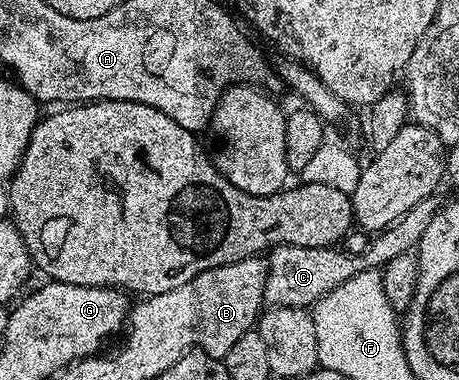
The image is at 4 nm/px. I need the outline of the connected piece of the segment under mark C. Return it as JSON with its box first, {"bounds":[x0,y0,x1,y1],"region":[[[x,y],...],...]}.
{"bounds":[263,196,439,308],"region":[[[430,196],[419,200],[411,212],[403,212],[399,220],[395,220],[385,230],[376,231],[370,237],[366,251],[361,255],[345,253],[341,248],[324,246],[323,248],[299,248],[298,246],[274,246],[268,251],[265,262],[265,283],[263,284],[264,305],[300,306],[312,308],[327,292],[331,292],[359,272],[384,268],[395,256],[416,251],[421,245],[423,232],[427,232],[427,224],[437,215],[439,202]]]}

